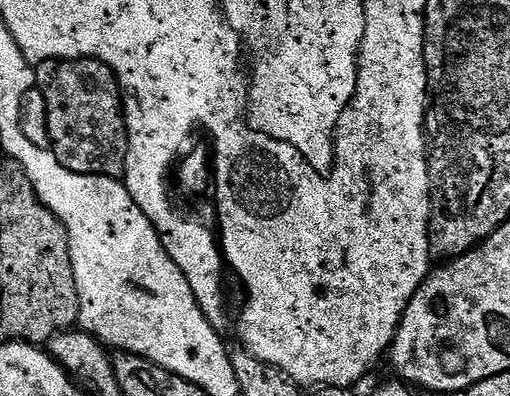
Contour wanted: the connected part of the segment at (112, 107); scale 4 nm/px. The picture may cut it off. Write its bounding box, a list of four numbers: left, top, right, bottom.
[34,59,127,179]

